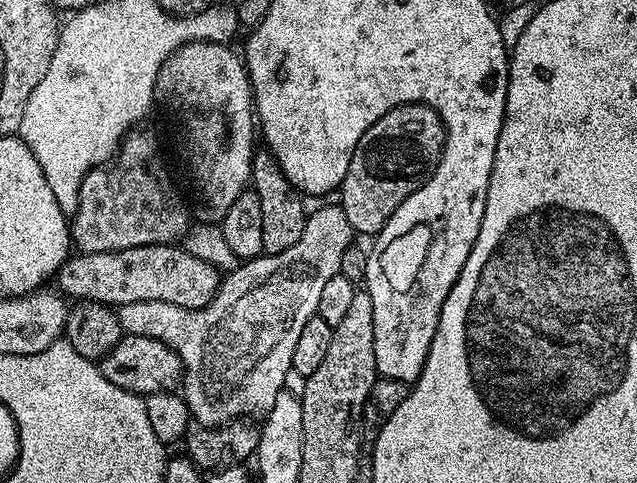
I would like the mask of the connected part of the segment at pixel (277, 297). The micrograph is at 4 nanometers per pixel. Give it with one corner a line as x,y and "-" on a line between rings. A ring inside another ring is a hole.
325,205
308,215
302,237
298,237
290,249
282,249
277,255
261,253
233,266
205,307
182,309
178,305
166,305
166,301
122,303
118,307
120,324
127,334
154,337
174,349
182,368
182,394
193,419
207,427
223,427
247,420
247,415
263,417
270,405
274,405
274,397
285,390
287,383
284,382
292,371
294,344
298,342
306,321
316,314
326,281
340,274
342,253
346,253
353,243
354,232
350,221
346,221
346,213
338,205

